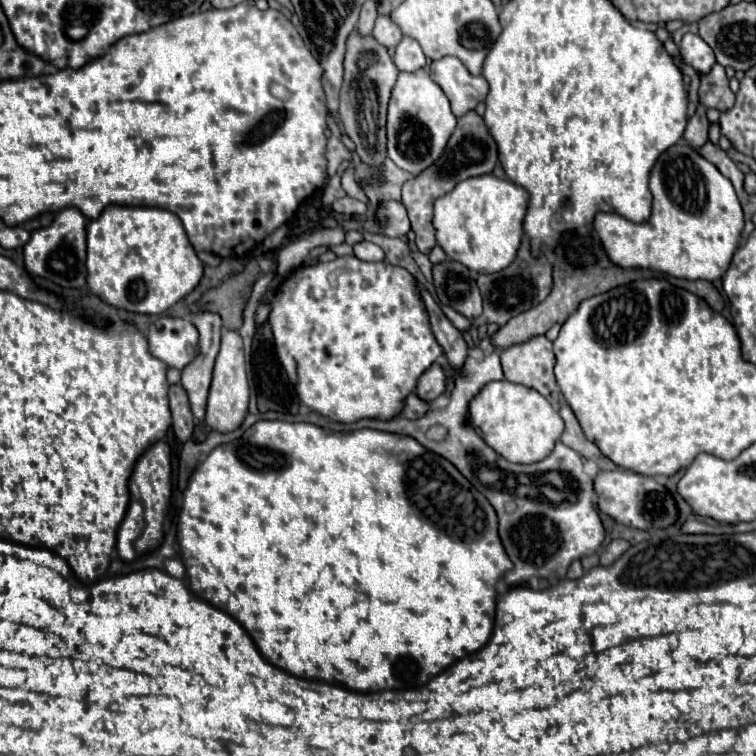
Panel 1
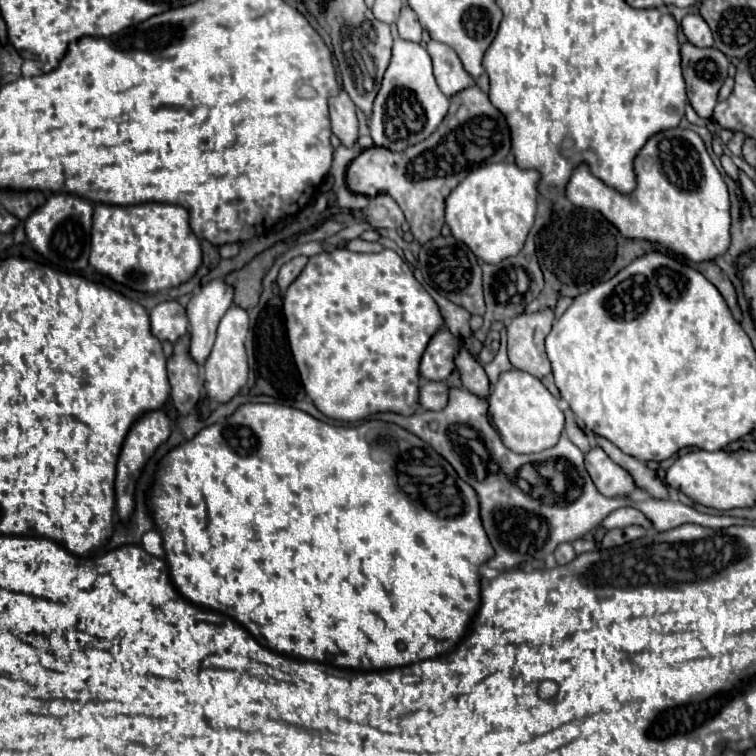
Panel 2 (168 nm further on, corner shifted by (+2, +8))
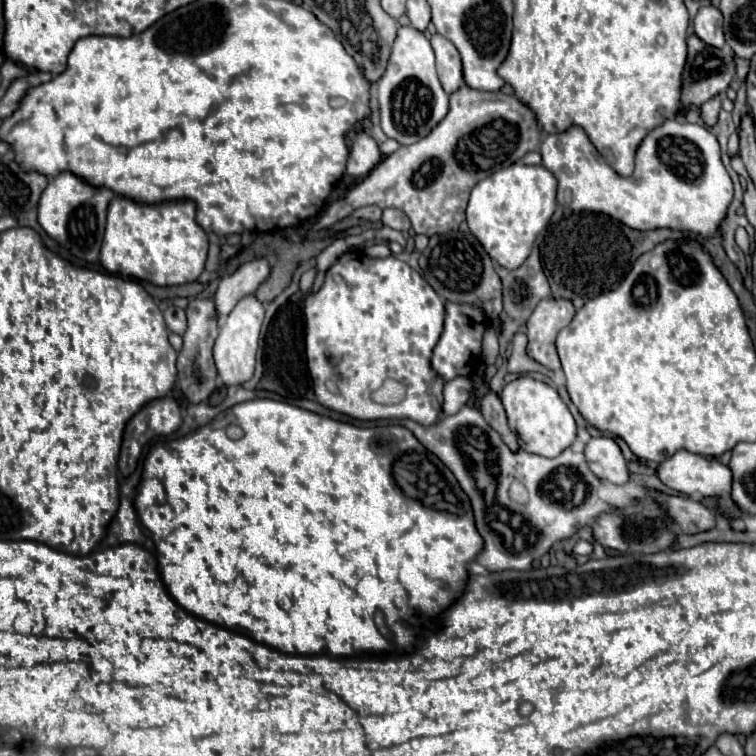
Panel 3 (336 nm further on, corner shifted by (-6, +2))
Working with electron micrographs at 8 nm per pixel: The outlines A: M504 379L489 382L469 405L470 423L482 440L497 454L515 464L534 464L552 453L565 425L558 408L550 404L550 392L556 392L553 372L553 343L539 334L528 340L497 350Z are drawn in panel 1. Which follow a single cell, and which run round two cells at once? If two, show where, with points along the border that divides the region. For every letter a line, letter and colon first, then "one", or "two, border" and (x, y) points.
A: two, border (504, 379), (533, 387), (539, 393), (549, 398)

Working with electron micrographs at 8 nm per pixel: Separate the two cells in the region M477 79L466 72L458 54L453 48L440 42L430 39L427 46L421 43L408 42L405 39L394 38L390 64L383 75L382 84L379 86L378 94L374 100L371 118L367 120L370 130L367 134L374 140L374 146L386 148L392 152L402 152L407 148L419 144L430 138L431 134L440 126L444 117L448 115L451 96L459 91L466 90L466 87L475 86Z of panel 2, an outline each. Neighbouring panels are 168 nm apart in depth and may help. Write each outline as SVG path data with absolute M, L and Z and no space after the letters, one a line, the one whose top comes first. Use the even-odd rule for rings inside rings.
M394 38L390 64L383 75L382 84L379 86L378 94L374 100L371 118L367 120L370 130L367 134L374 140L374 146L386 148L392 152L402 152L407 148L419 144L430 138L431 134L440 126L444 117L448 115L450 100L441 92L437 80L433 74L432 59L426 47L421 43L408 42L405 39Z
M430 39L426 49L432 59L433 74L442 93L451 98L466 87L475 86L477 79L466 72L453 48Z

